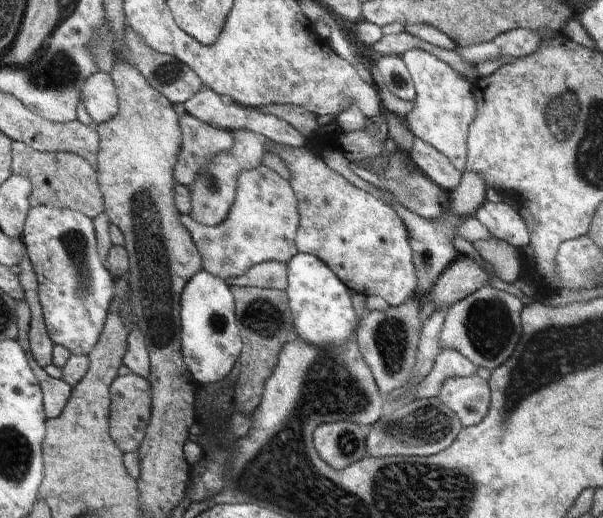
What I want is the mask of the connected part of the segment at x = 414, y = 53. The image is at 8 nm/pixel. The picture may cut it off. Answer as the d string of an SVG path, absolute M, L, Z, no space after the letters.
M421 49L410 50L400 58L403 59L416 90L416 104L405 116L408 127L415 137L437 149L455 168L465 172L468 127L475 120L478 111L473 82L446 62Z

